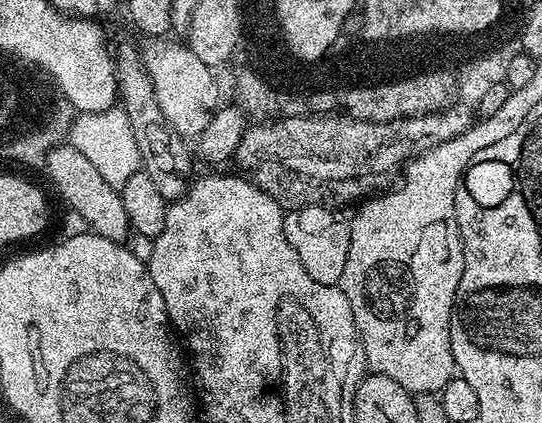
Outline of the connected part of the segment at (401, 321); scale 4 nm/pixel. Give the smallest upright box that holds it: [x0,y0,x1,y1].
[338,127,486,394]

